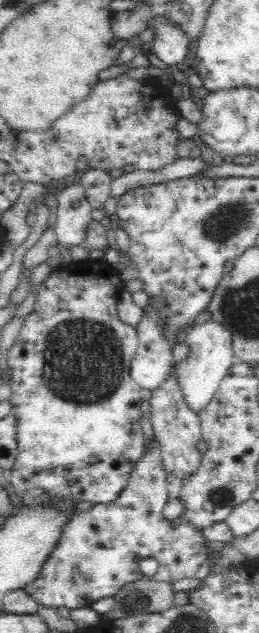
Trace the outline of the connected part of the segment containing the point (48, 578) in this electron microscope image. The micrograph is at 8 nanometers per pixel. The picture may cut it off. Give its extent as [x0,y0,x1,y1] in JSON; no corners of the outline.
[24,438,211,609]

